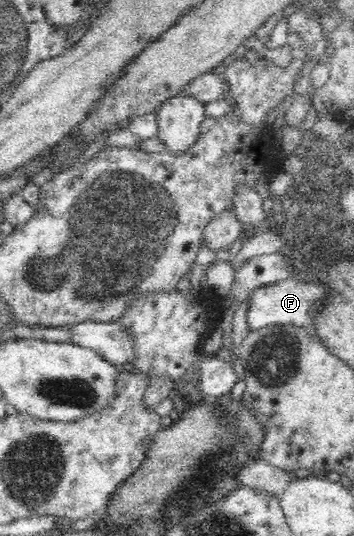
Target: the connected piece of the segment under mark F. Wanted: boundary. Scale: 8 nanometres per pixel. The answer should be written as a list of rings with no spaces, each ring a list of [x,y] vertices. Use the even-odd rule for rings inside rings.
[[[288,278],[263,285],[251,294],[248,304],[247,323],[251,331],[272,324],[296,324],[304,326],[311,322],[311,306],[323,294],[323,289],[307,284],[300,278]]]

